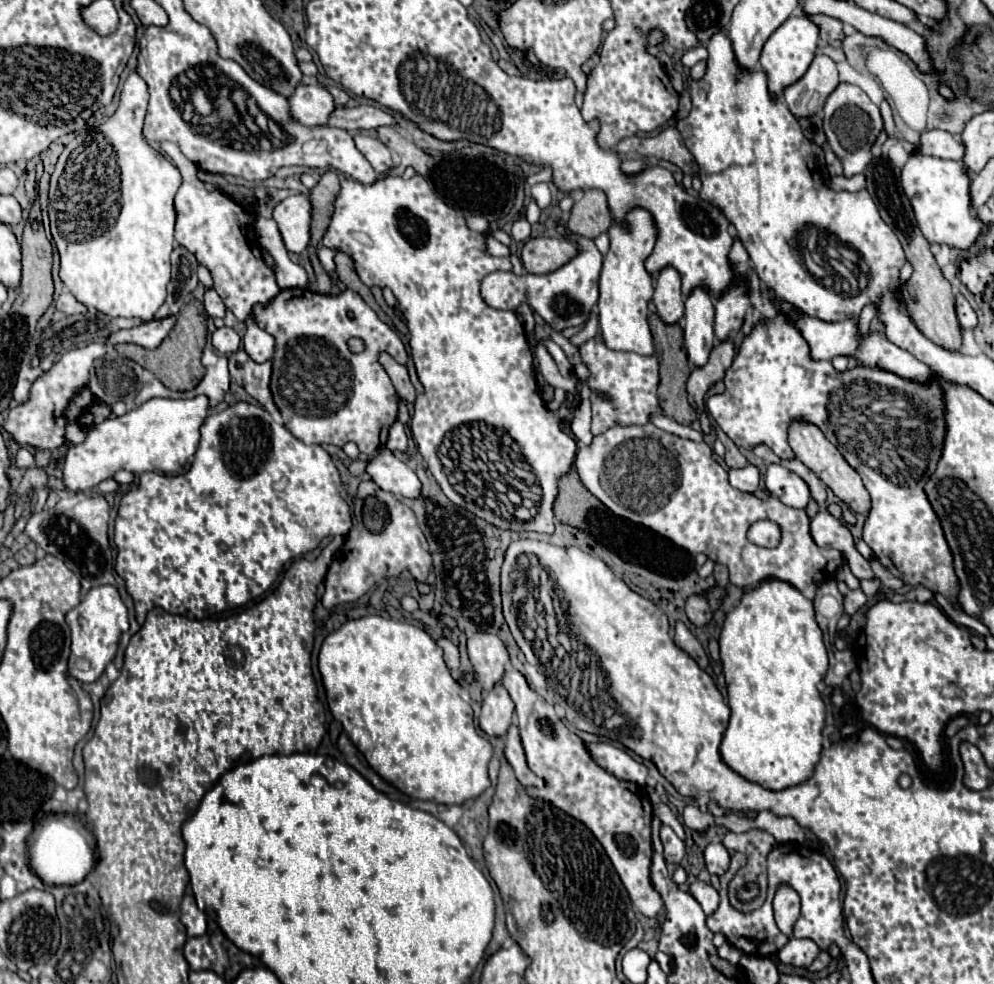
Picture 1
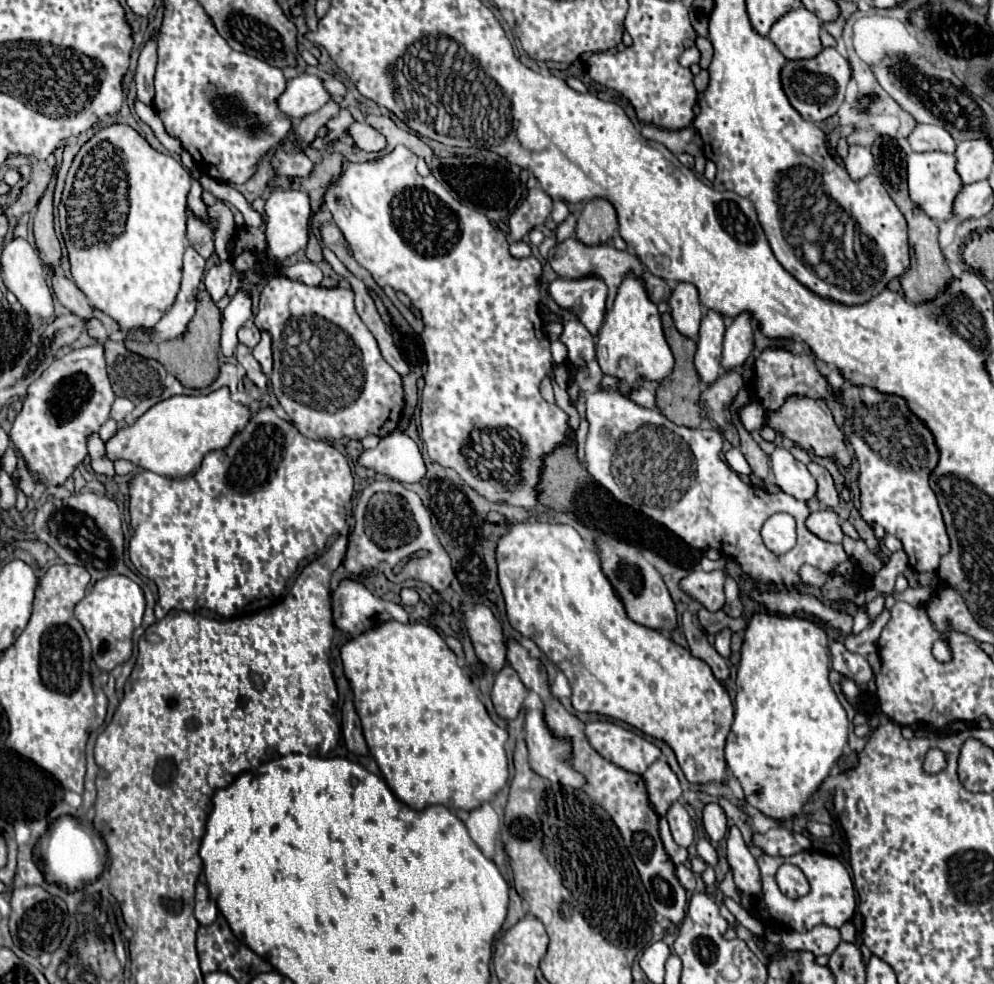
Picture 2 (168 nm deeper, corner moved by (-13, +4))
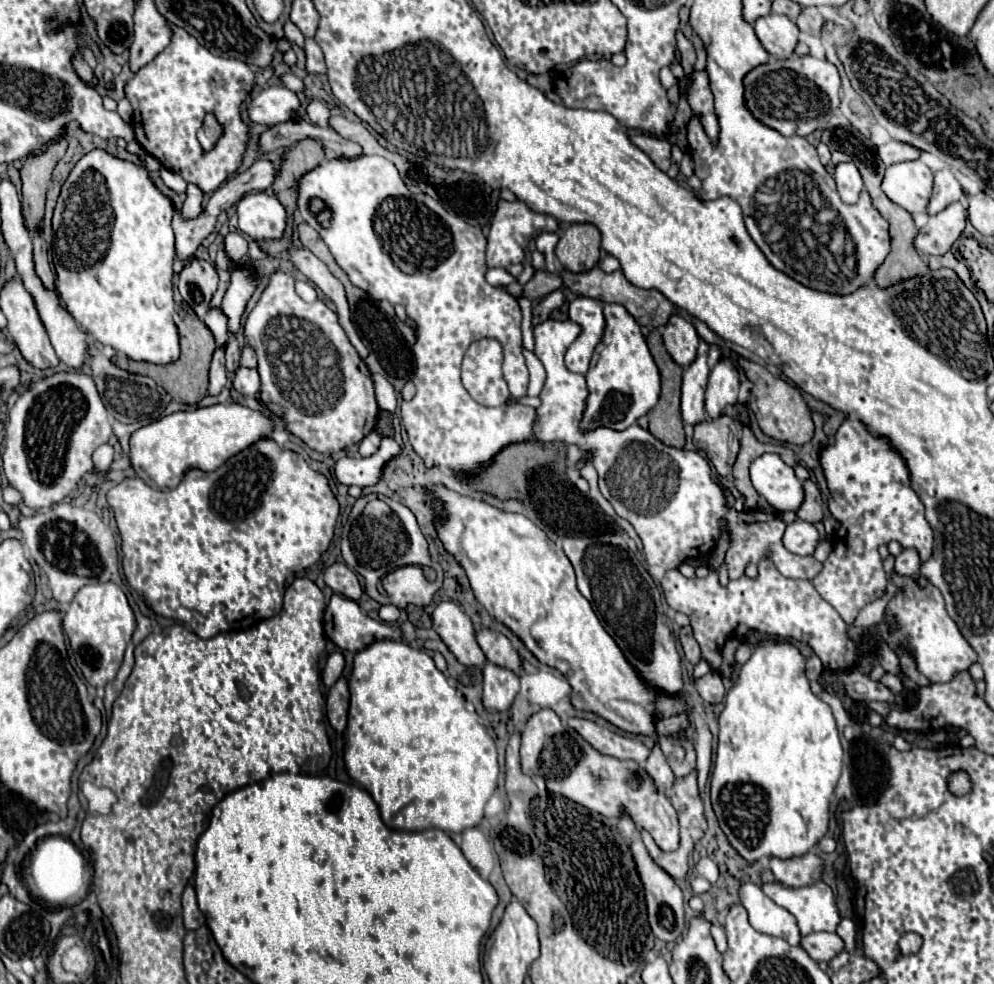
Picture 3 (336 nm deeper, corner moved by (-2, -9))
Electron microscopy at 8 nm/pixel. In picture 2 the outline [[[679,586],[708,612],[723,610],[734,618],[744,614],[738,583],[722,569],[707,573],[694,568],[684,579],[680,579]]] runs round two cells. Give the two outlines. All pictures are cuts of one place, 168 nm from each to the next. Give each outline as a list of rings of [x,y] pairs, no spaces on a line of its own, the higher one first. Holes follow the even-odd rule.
[[[694,568],[684,579],[680,579],[679,586],[708,612],[718,612],[723,610],[726,602],[725,576],[726,572],[722,569],[707,573]]]
[[[730,575],[725,576],[725,607],[723,612],[731,615],[734,618],[741,617],[744,614],[743,604],[739,596],[738,583],[730,577]]]

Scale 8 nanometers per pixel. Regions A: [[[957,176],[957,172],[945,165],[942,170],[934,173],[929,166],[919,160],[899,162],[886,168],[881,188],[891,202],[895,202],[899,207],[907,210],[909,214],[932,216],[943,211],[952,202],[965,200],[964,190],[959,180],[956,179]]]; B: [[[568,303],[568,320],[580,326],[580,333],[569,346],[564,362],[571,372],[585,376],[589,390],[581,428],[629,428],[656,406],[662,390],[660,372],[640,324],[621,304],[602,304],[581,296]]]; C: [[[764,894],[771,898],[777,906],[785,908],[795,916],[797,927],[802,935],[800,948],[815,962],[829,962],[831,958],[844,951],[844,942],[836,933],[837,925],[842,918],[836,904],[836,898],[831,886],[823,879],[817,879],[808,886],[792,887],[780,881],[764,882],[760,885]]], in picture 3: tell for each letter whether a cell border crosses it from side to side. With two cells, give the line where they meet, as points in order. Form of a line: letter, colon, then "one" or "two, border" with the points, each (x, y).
A: two, border (934, 173), (931, 194), (926, 207), (928, 214)
B: two, border (603, 304), (601, 309), (605, 324), (602, 336), (593, 349), (585, 374)
C: two, border (835, 933), (832, 931), (814, 931), (802, 936)

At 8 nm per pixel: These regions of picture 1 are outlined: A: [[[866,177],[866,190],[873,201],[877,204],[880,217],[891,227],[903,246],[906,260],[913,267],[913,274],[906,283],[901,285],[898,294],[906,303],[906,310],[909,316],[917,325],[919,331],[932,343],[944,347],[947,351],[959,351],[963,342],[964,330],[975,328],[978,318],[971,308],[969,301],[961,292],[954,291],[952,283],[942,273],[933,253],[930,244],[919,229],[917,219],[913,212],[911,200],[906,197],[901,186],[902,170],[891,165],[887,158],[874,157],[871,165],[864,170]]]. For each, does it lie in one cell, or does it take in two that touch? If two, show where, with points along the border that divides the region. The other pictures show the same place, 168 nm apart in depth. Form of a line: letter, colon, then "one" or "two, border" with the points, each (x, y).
A: two, border (955, 291), (954, 307), (956, 316), (958, 323), (964, 329)

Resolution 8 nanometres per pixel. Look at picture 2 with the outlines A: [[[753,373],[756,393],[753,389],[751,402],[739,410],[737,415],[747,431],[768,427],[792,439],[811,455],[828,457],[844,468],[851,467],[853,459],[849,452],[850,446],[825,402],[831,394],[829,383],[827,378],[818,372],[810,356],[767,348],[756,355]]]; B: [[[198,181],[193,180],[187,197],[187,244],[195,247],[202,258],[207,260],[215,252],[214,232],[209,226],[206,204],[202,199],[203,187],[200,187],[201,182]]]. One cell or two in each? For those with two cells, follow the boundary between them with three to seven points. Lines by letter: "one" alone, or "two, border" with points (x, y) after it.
A: two, border (824, 400), (800, 393), (792, 394), (777, 409), (770, 410), (765, 415), (765, 425)
B: two, border (187, 206), (197, 216), (208, 224)

